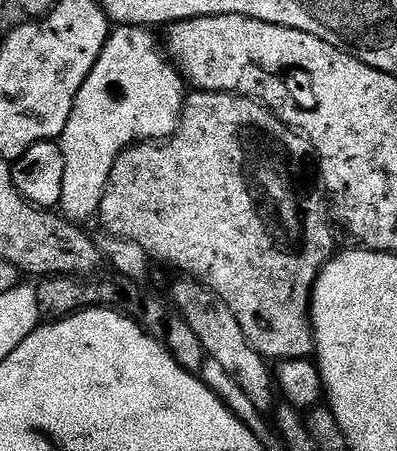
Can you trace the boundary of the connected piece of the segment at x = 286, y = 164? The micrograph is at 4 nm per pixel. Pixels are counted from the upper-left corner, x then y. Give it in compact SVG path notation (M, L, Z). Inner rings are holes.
M198 90L186 97L180 127L172 138L160 144L131 146L118 154L115 168L111 168L111 176L103 192L99 222L109 229L106 231L112 237L135 240L149 253L150 259L157 261L158 258L159 261L182 270L185 273L182 275L201 282L209 290L214 290L223 300L223 304L227 304L227 308L235 312L235 320L239 320L243 328L243 336L251 340L251 348L255 348L255 352L259 352L266 360L290 362L300 358L312 359L317 349L311 313L313 285L317 283L317 278L321 275L324 266L329 263L329 259L334 257L335 249L333 250L333 230L329 227L329 218L325 215L321 194L313 183L313 174L309 171L309 154L311 158L309 143L285 122L280 122L262 102L238 94Z

